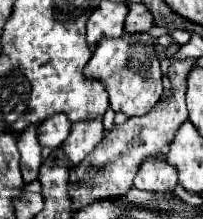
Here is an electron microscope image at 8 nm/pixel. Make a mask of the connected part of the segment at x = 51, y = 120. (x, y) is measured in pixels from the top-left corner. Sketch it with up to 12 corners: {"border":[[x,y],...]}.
{"border":[[54,113],[38,127],[42,145],[54,149],[66,141],[72,123]]}

